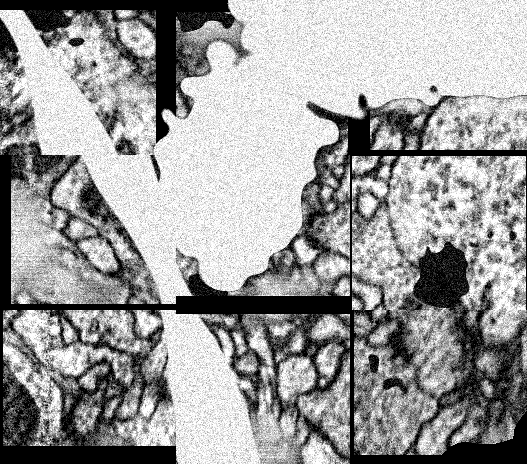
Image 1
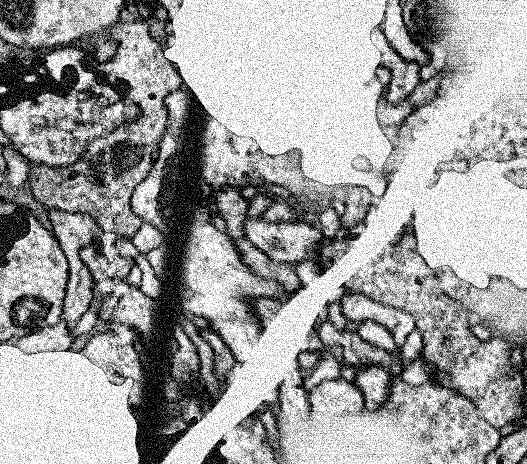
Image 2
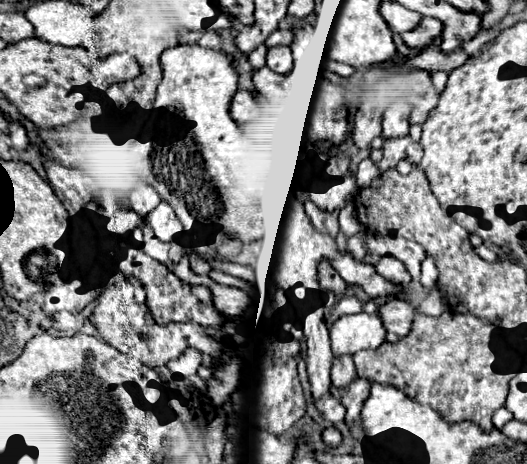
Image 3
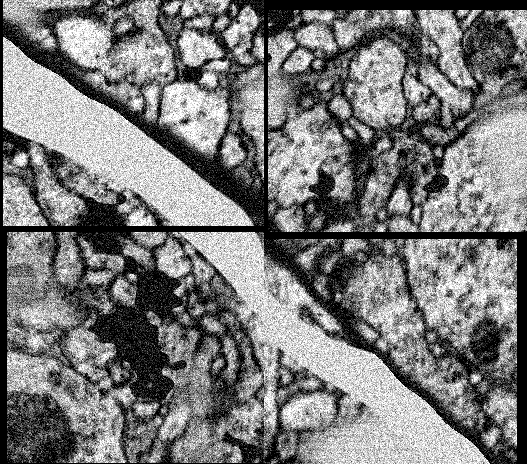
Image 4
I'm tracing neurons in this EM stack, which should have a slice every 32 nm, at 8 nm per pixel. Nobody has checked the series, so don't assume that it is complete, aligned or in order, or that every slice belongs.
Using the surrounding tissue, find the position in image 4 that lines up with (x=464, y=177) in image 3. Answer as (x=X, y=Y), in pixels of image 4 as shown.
(x=438, y=273)

